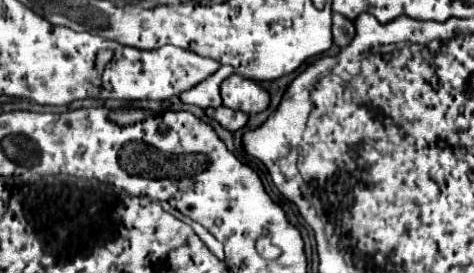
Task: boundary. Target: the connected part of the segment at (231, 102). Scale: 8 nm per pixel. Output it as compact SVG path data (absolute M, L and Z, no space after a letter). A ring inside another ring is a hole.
M232 74L220 86L224 106L232 110L242 110L246 114L264 112L270 106L270 94L254 80L248 80L240 74Z

